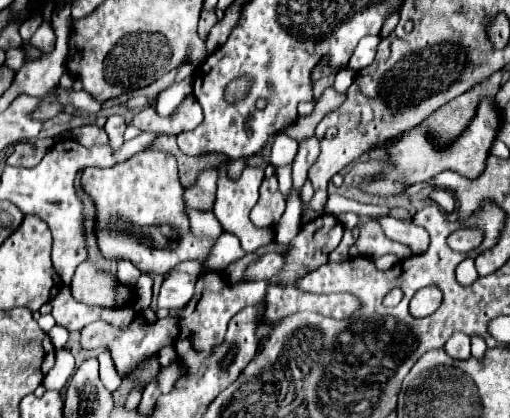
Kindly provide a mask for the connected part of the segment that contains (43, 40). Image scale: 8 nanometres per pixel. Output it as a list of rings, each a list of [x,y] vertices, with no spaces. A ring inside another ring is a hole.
[[[43,22],[43,24],[37,28],[37,32],[31,36],[29,44],[31,44],[33,48],[37,48],[39,52],[45,52],[45,54],[51,52],[53,46],[55,46],[55,32],[53,32],[51,24],[49,24],[49,22]]]

